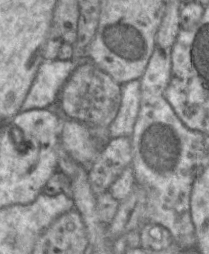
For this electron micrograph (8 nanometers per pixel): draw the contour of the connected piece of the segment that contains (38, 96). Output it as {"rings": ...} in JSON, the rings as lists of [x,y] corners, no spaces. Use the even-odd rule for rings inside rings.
{"rings":[[[86,57],[71,58],[69,60],[44,60],[36,73],[33,83],[20,108],[21,112],[35,108],[55,111],[55,103],[59,103],[61,89],[73,72]]]}

